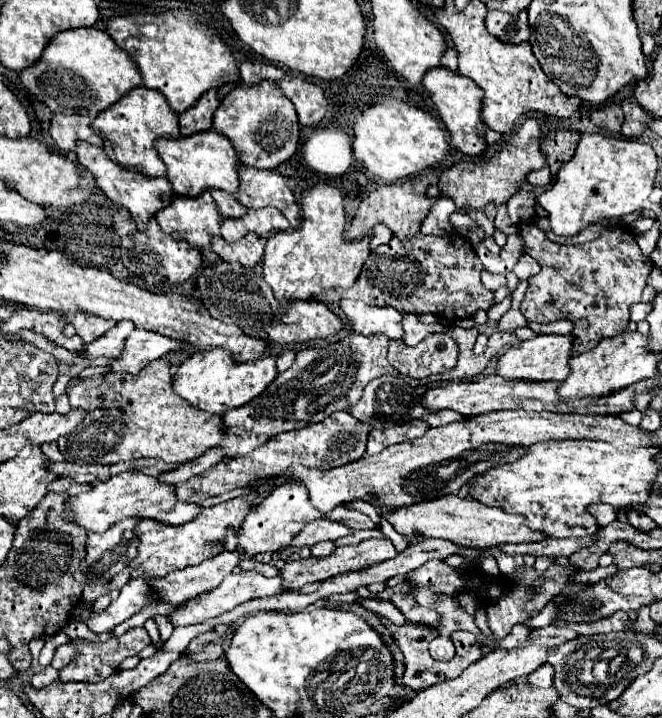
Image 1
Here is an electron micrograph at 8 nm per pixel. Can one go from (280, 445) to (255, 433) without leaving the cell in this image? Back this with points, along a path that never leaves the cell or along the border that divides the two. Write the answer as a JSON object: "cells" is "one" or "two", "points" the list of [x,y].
{"cells":"two","points":[[230,459],[253,453],[256,449],[264,446],[265,442],[269,441],[269,438],[274,438],[277,434],[297,431],[298,429],[314,425]]}

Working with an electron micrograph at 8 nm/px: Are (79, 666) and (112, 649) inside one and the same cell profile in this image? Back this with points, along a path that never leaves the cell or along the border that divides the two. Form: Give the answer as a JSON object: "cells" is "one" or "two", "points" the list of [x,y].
{"cells":"one","points":[[93,651]]}

